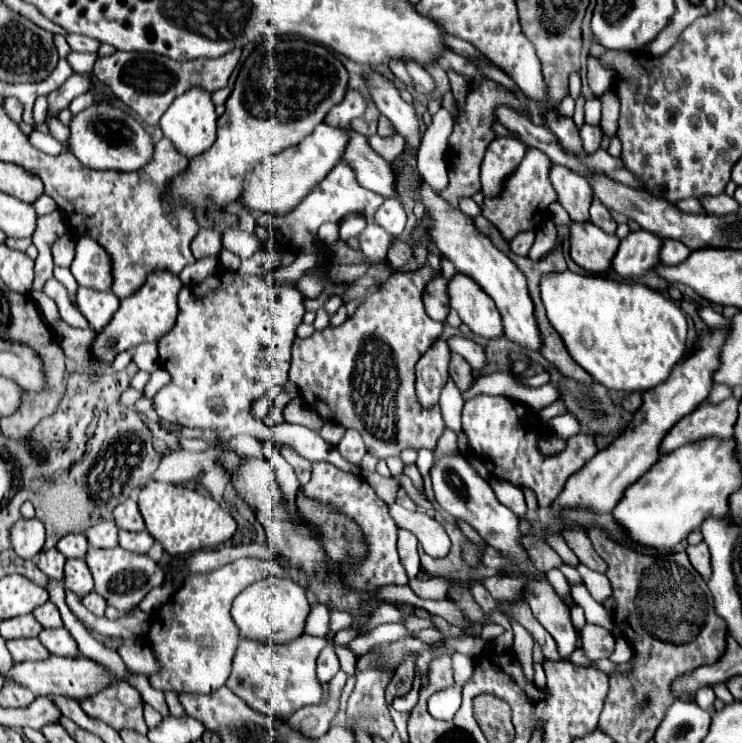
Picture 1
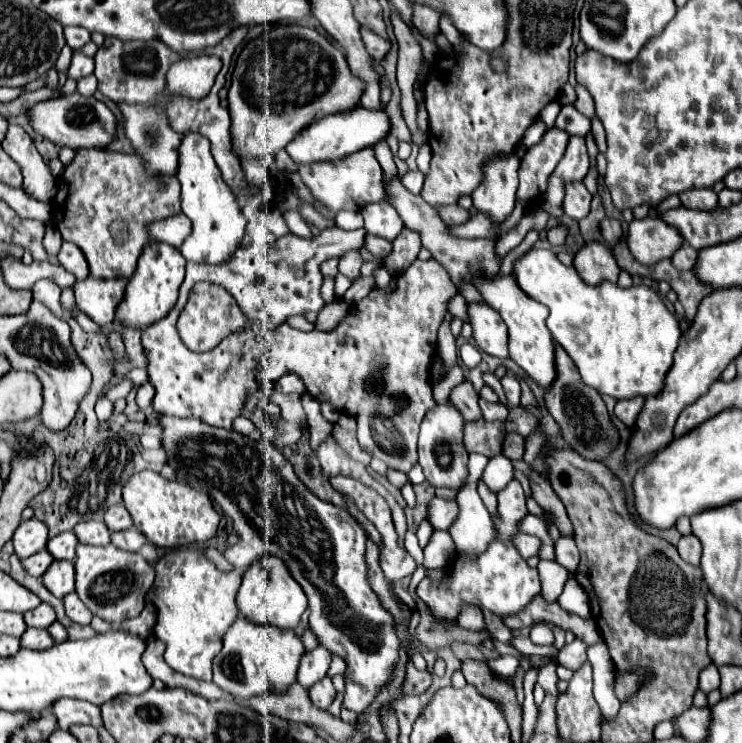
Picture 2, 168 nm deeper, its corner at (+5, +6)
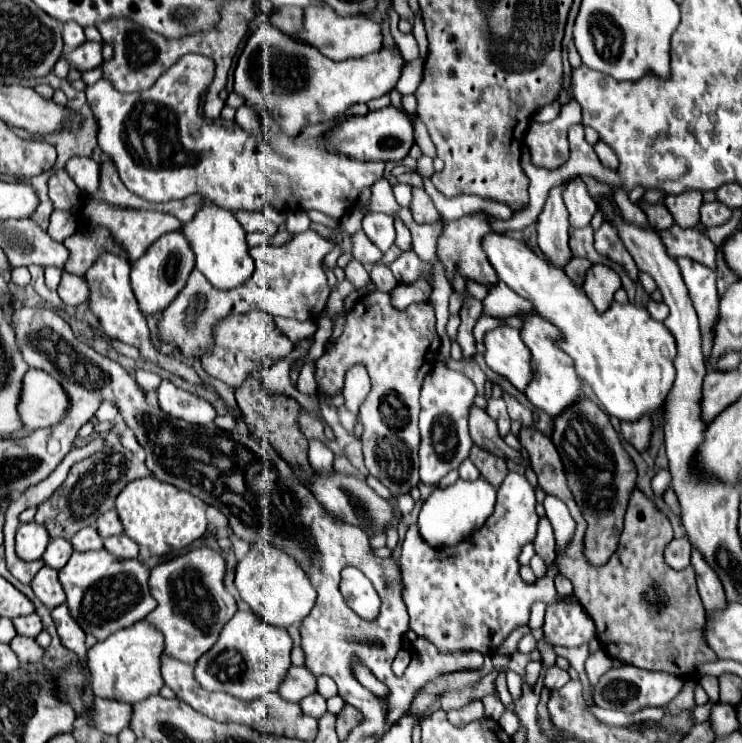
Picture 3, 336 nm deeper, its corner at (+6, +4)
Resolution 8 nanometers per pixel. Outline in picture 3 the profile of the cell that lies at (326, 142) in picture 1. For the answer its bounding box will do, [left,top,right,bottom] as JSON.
[326,105,416,161]

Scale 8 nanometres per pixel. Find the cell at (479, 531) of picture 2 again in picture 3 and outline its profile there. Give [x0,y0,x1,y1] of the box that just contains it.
[458,459,480,481]

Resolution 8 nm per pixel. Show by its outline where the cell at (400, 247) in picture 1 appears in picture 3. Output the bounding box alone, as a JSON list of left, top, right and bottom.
[352,231,382,265]

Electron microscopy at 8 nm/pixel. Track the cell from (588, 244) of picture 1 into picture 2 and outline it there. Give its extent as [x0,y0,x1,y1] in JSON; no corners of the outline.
[573,241,621,285]

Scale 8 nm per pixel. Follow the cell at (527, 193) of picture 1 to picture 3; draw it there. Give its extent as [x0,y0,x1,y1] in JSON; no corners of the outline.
[524,101,582,169]

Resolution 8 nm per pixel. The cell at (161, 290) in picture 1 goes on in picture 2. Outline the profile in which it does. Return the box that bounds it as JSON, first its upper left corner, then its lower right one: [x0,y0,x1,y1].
[117,241,185,329]

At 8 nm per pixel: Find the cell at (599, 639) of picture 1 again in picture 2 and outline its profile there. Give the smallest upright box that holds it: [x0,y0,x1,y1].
[557,639,587,671]

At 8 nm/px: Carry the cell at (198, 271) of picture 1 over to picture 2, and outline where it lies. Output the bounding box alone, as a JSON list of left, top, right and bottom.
[177,131,245,263]

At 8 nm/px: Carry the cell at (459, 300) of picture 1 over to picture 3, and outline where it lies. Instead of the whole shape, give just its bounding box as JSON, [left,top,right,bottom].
[484,327,532,393]

